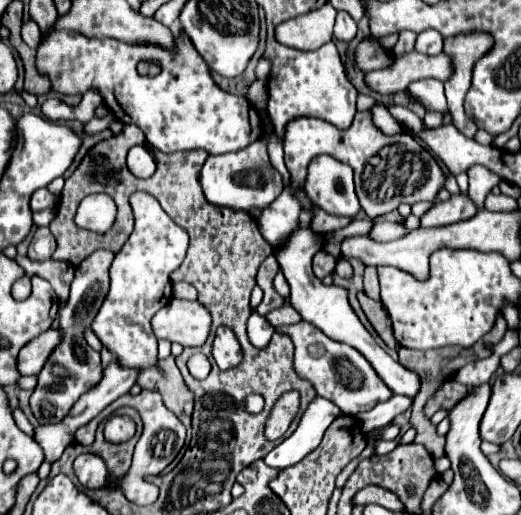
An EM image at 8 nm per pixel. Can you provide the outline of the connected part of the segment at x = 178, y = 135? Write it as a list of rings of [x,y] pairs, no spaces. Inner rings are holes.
[[[56,30],[40,42],[36,68],[50,78],[52,92],[82,96],[92,88],[98,90],[110,112],[116,116],[118,104],[130,122],[146,134],[148,144],[160,152],[202,148],[208,154],[226,154],[250,146],[262,134],[258,110],[244,96],[224,92],[212,80],[206,62],[182,30],[174,48],[128,44],[116,38],[86,38],[74,30]],[[140,60],[160,62],[162,72],[154,78],[140,76],[136,72]]]

